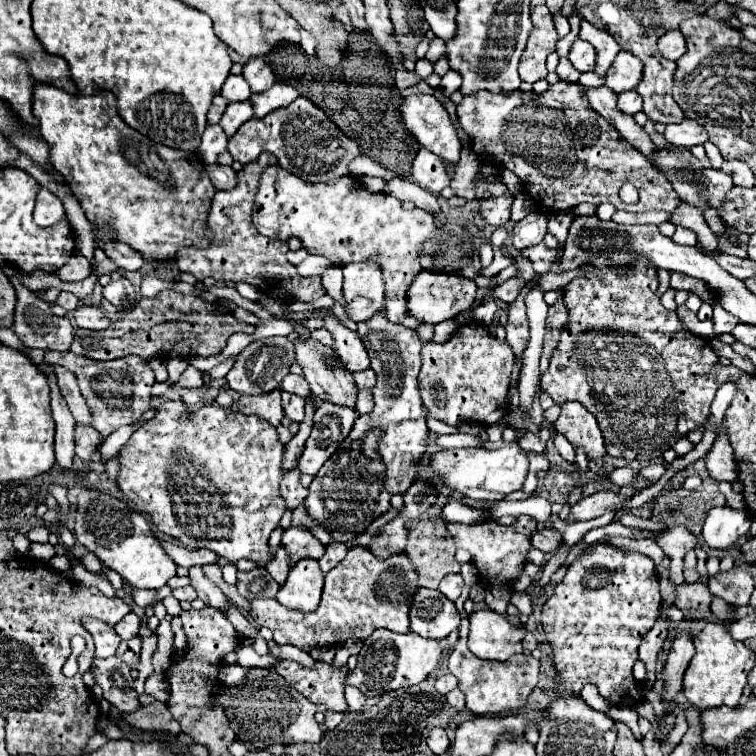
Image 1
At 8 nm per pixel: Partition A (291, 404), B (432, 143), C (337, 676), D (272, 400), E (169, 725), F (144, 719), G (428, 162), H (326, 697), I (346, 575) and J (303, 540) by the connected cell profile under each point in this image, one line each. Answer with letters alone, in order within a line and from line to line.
A
B
C H
D
E F
G
I
J

